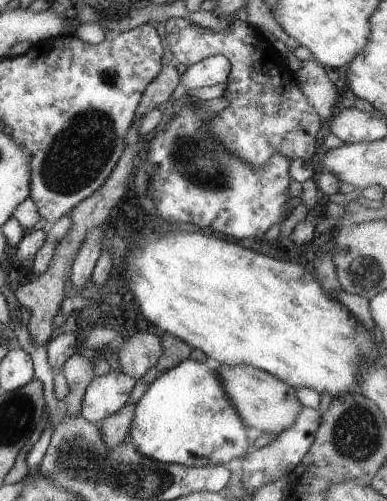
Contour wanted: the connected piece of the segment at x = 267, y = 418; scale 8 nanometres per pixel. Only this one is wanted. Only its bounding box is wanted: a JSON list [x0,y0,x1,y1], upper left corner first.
[213,364,303,436]

